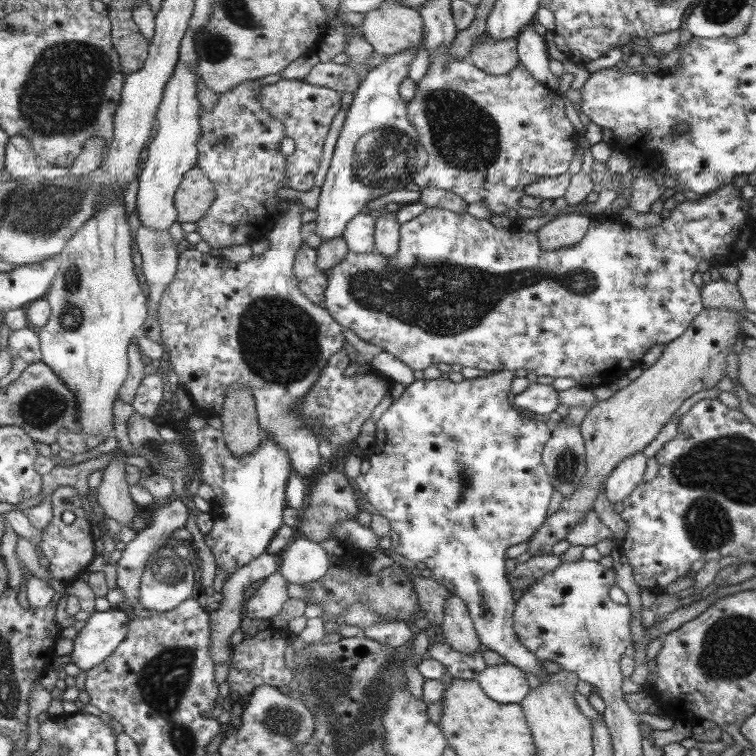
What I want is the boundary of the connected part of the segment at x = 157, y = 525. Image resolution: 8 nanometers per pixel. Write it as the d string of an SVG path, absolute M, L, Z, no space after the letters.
M173 496L168 504L154 509L152 517L150 516L147 520L148 525L125 544L116 568L116 586L125 597L124 606L120 609L132 612L142 608L140 606L140 576L144 572L148 558L163 544L165 538L169 537L175 530L183 528L185 522L187 522L187 508L178 498Z

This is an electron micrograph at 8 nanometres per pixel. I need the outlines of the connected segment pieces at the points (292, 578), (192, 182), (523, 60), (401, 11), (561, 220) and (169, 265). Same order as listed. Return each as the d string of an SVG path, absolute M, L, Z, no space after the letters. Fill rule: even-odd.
M306 538L290 541L278 557L280 563L277 571L287 582L301 586L319 581L331 565L329 555L319 543Z
M193 167L184 175L176 190L174 206L178 212L176 222L197 222L216 198L216 190L199 168Z
M532 22L526 24L516 39L519 63L529 71L529 74L532 74L537 82L550 89L557 89L559 80L547 67L550 57L547 54L545 41L543 36L533 31Z
M384 1L372 12L365 13L359 30L372 50L385 56L421 48L424 40L420 13L398 2Z
M569 213L554 217L536 230L541 251L553 251L577 245L588 232L589 225L585 215Z
M144 226L137 229L133 244L136 246L141 276L147 284L146 293L156 307L176 269L178 254L175 245L167 230L151 230Z

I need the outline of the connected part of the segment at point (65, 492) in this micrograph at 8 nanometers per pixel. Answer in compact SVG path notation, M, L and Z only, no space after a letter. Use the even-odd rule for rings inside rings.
M58 486L55 488L50 494L50 508L52 509L52 517L49 519L47 526L42 529L42 541L39 542L38 547L48 560L51 576L56 581L67 584L74 580L75 574L79 570L83 570L83 566L87 566L91 560L94 560L91 528L89 528L89 522L85 518L85 512L81 509L79 495L71 487ZM65 500L69 500L69 503L65 503ZM65 510L69 510L75 515L74 520L70 524L65 524L61 521L61 514Z

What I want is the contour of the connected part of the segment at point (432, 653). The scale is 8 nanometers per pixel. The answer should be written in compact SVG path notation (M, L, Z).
M443 642L439 644L430 643L426 650L426 656L441 663L447 674L451 674L453 679L475 681L475 678L487 668L481 650L477 650L471 655L463 655Z

